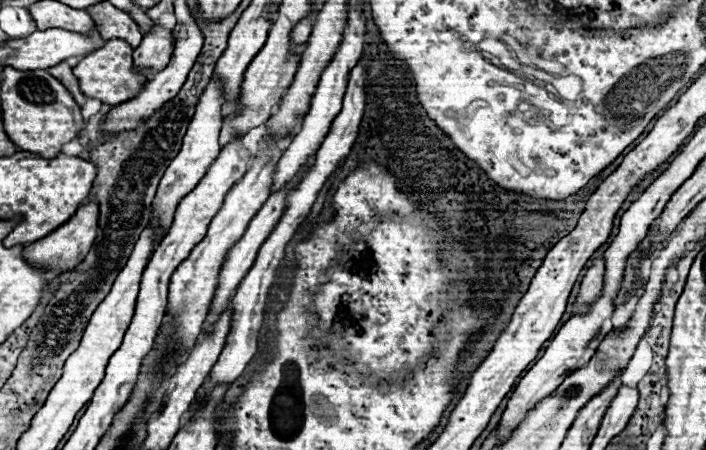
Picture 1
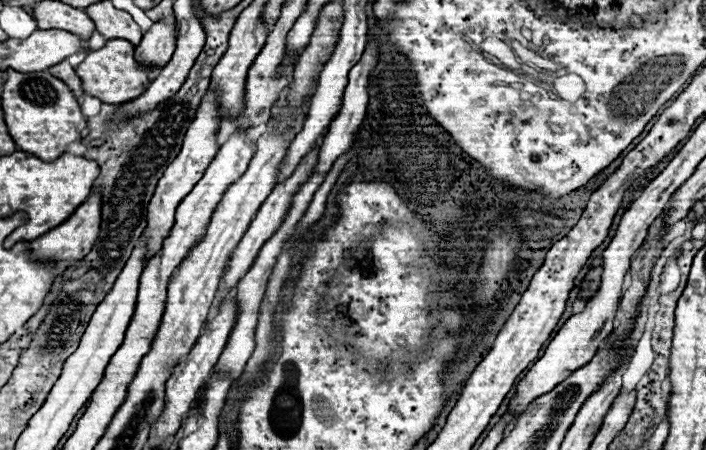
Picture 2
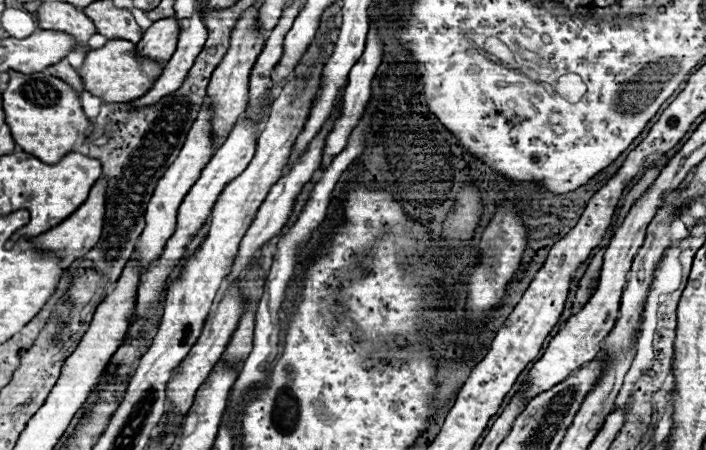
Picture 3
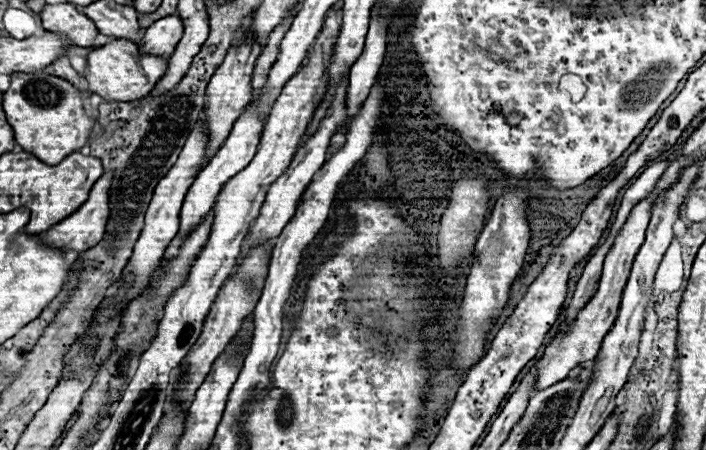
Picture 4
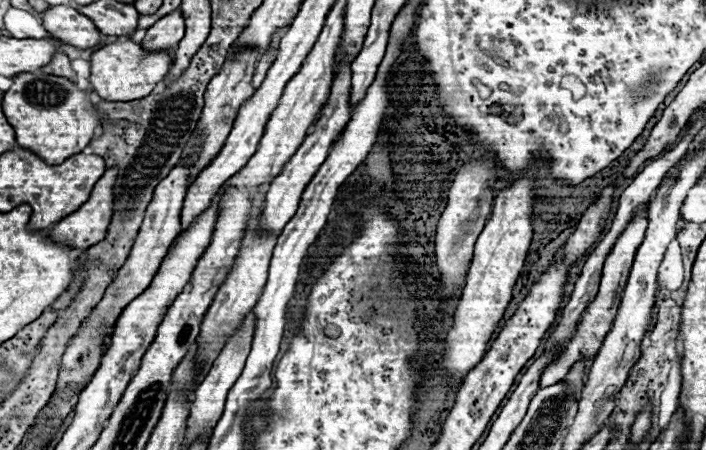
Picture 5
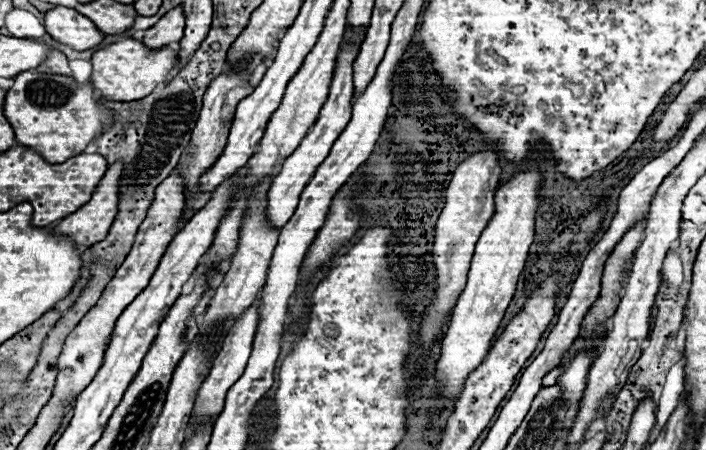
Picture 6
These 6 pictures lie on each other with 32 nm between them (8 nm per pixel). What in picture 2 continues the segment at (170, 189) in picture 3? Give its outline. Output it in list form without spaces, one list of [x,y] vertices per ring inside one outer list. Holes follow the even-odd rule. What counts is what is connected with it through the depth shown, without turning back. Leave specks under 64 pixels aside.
[[[206,94],[202,98],[202,104],[198,108],[198,114],[194,118],[194,122],[190,124],[190,130],[186,132],[186,138],[184,138],[184,146],[180,150],[180,154],[174,158],[174,162],[166,168],[164,176],[160,178],[158,186],[156,186],[156,192],[148,204],[148,226],[144,230],[144,242],[146,242],[146,254],[144,254],[144,262],[148,262],[150,258],[154,258],[160,248],[162,248],[162,242],[170,236],[172,232],[172,226],[174,226],[174,214],[176,214],[176,208],[178,204],[182,202],[182,198],[194,188],[194,182],[198,182],[198,178],[202,178],[202,170],[206,170],[206,166],[212,162],[214,154],[218,152],[218,144],[216,144],[216,128],[218,128],[218,120],[216,120],[216,98],[214,94]]]

